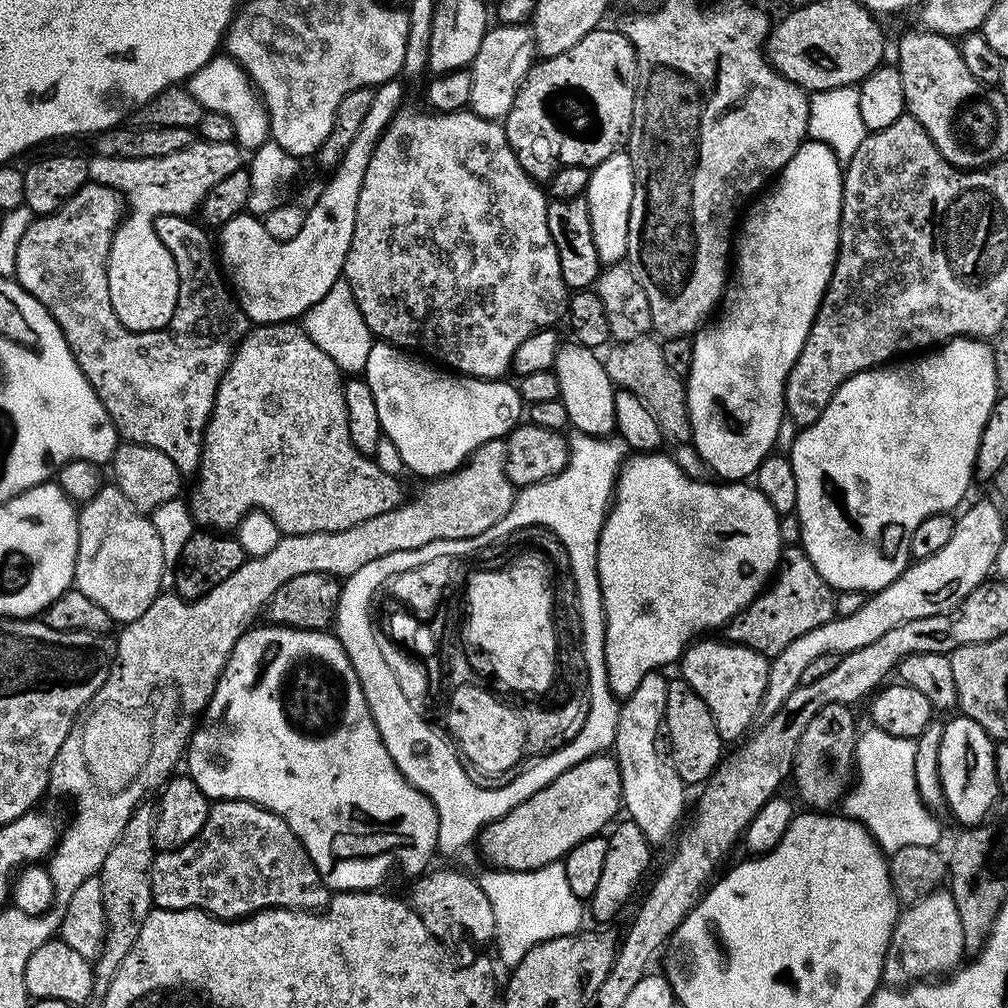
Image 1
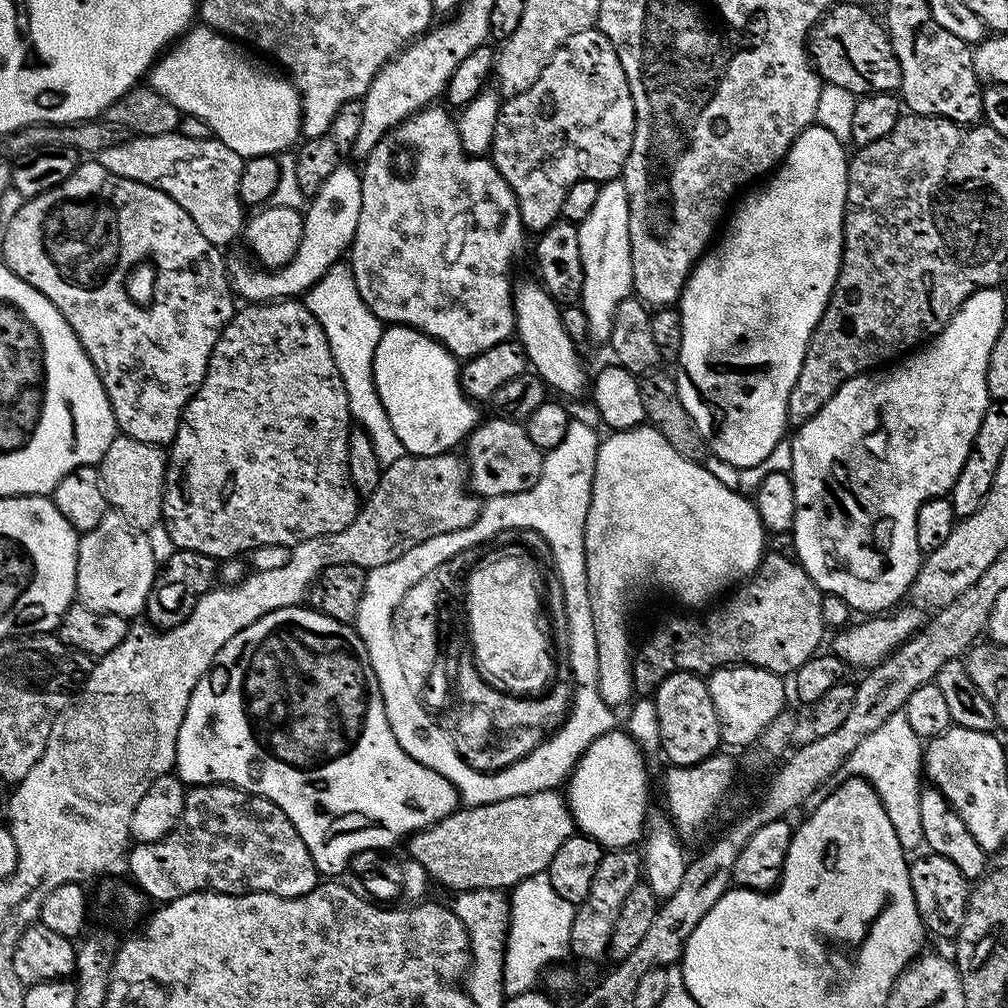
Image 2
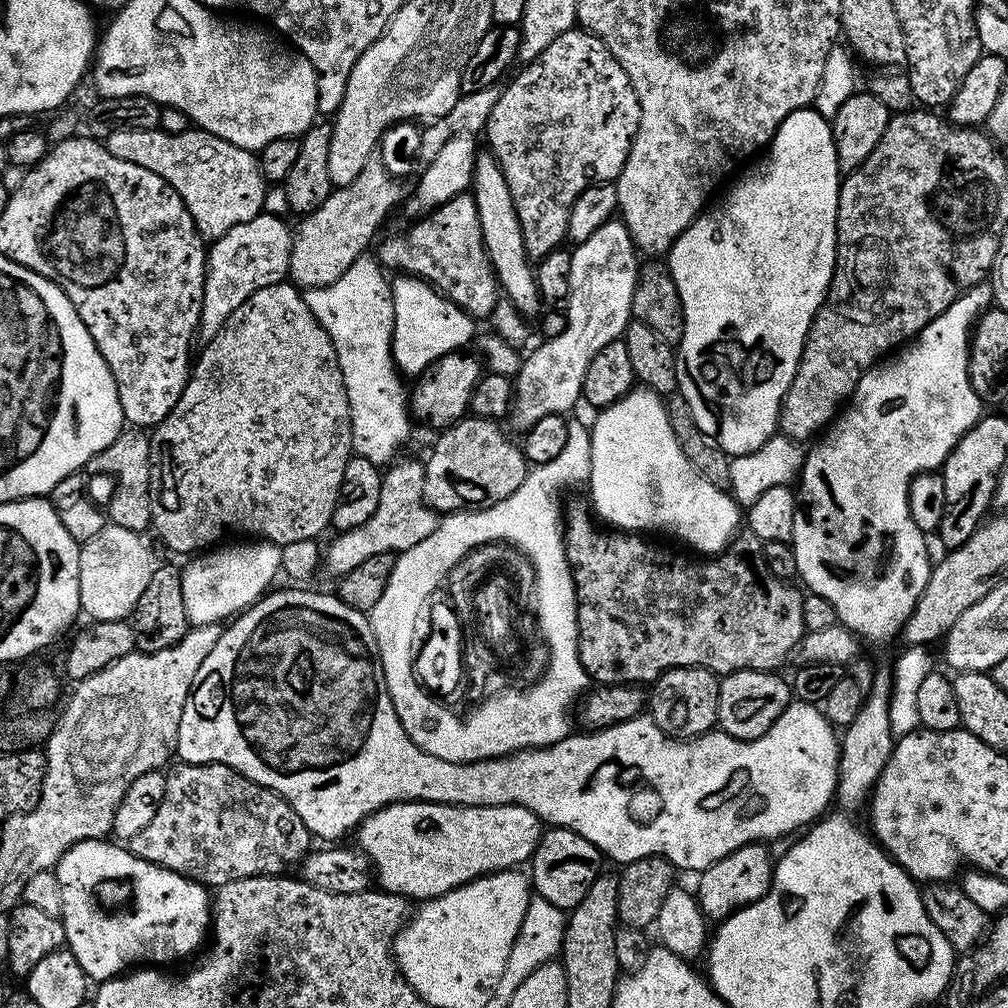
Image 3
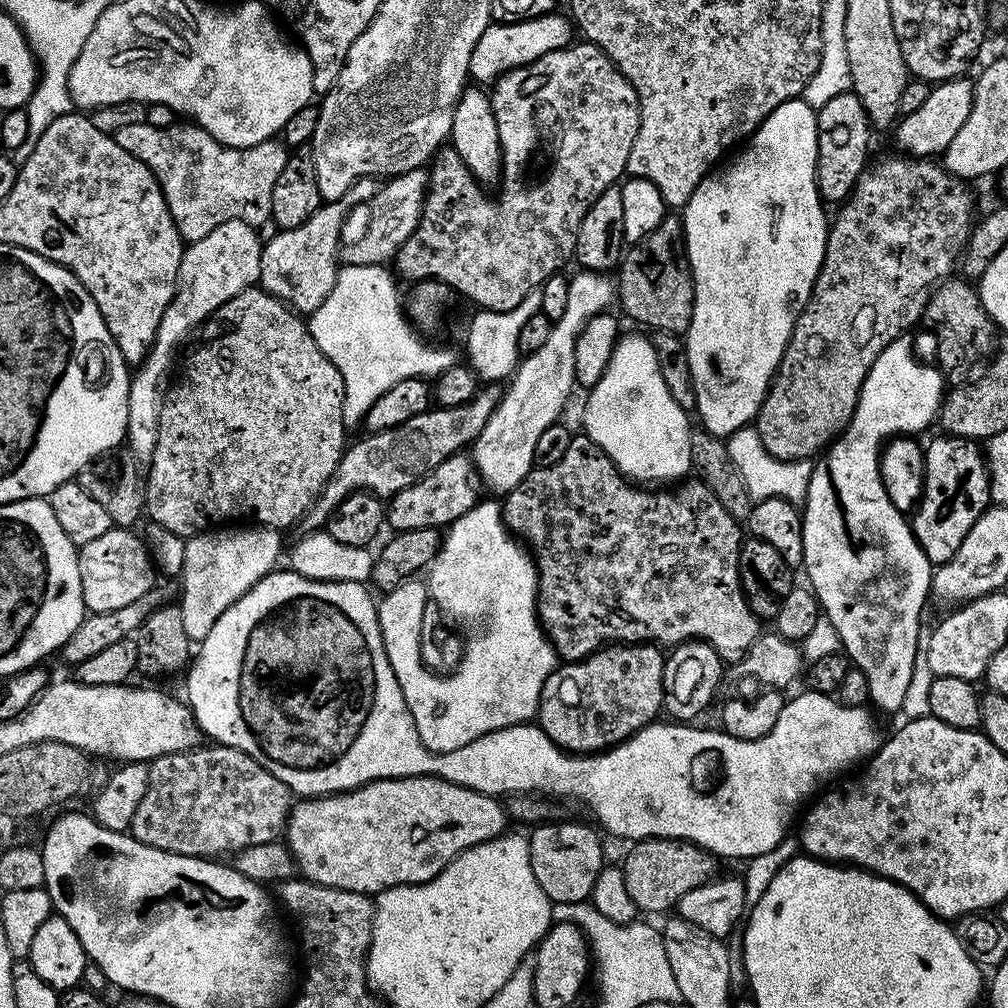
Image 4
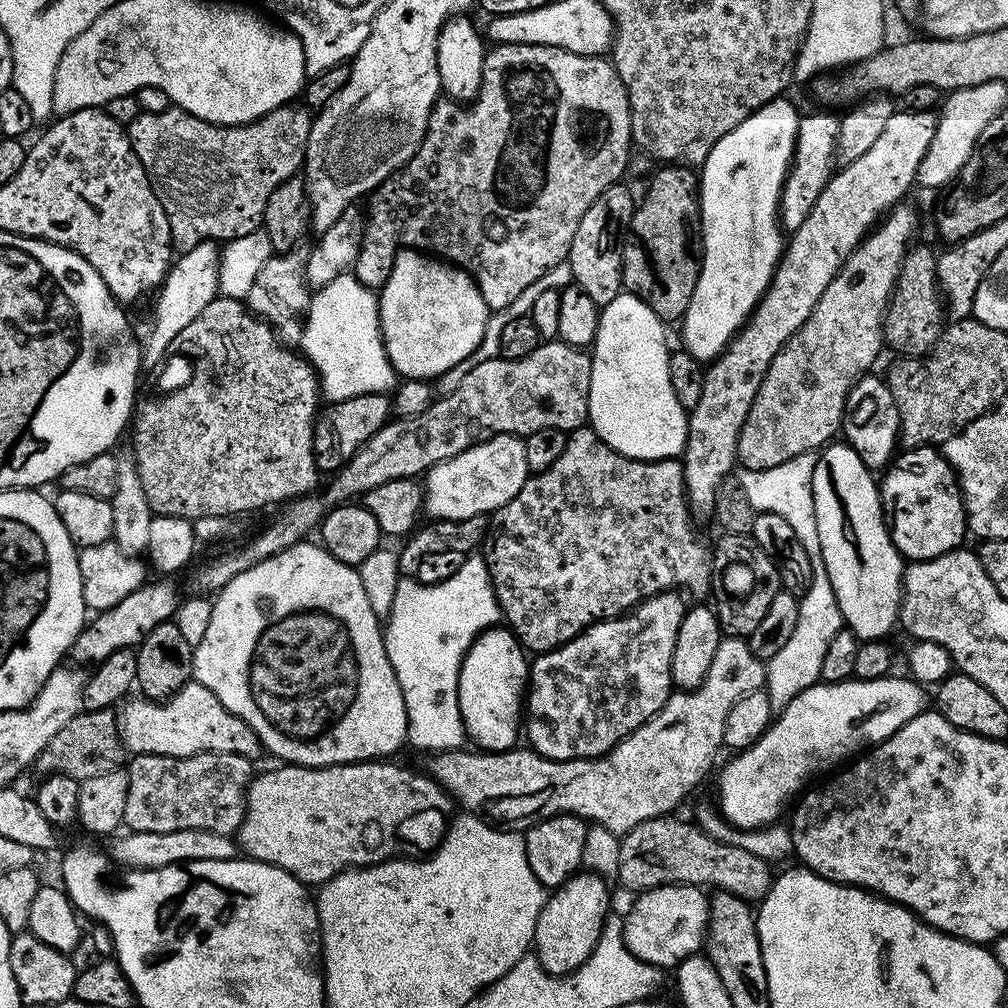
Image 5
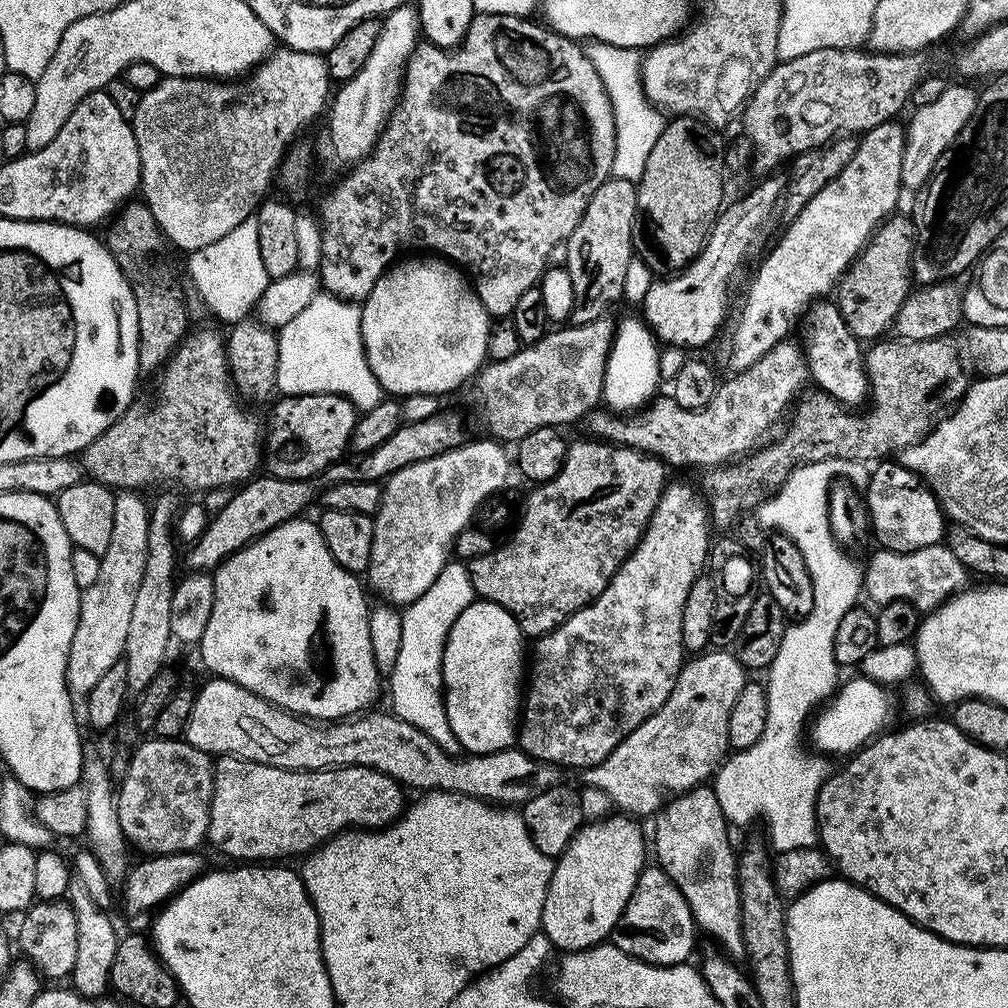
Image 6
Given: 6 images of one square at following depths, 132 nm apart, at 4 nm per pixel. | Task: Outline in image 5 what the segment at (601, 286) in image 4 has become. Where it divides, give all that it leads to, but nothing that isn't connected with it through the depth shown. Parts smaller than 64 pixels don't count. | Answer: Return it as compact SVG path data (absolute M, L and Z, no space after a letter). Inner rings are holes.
M496 436L492 440L484 440L481 444L462 450L449 460L438 462L423 477L425 513L429 512L432 520L461 520L483 516L489 510L500 508L529 478L526 466L526 450L524 442L518 436Z

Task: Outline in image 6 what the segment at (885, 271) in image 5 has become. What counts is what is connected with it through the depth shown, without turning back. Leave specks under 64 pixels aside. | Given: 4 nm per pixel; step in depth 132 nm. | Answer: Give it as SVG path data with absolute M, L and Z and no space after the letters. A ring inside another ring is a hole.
M788 338L781 340L780 343L775 344L773 348L766 350L766 354L762 354L762 358L758 358L758 362L754 362L754 366L750 366L742 372L729 375L729 380L726 381L725 384L723 381L723 383L717 387L714 398L710 398L710 402L704 408L699 408L698 410L686 410L682 406L678 406L678 402L674 402L671 395L664 394L663 396L663 394L660 394L657 395L647 407L637 411L635 414L617 414L611 410L603 410L604 412L600 412L601 410L593 410L589 412L586 417L586 425L588 424L589 430L592 431L589 433L591 433L595 439L607 440L610 444L621 444L624 448L637 448L639 452L648 452L652 456L657 456L658 459L664 461L665 465L668 466L673 466L672 464L708 464L704 466L720 466L725 462L735 461L737 458L743 457L757 447L758 441L756 441L756 439L758 439L763 432L770 431L771 428L783 418L784 411L786 411L786 416L790 405L797 399L798 393L801 391L799 388L802 387L804 383L809 383L810 373L808 370L808 361L802 351L801 345L799 343L791 344L790 341L791 339Z

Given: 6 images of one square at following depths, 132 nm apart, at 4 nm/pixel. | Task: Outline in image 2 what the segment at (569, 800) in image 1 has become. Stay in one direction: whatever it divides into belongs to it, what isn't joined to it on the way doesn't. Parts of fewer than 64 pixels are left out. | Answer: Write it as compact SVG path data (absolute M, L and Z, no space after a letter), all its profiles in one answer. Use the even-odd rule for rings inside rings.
M549 790L493 804L457 807L446 818L415 833L407 841L406 852L426 869L429 881L437 880L452 894L487 888L511 890L526 878L547 873L558 846L573 835L567 799L559 791Z

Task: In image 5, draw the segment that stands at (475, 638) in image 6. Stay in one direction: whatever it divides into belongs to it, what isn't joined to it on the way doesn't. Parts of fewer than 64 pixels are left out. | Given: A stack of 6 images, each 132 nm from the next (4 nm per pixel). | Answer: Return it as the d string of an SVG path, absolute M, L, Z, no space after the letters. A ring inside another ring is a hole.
M504 626L485 628L475 642L468 647L468 653L460 667L458 678L458 706L462 714L464 731L477 749L485 752L507 752L517 747L516 735L522 732L522 705L526 700L526 685L530 671L530 660L519 640Z

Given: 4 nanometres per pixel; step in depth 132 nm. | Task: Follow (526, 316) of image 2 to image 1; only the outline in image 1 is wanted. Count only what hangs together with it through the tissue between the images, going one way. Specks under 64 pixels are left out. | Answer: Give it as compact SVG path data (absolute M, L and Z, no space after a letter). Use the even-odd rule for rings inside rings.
M564 342L556 355L554 371L560 391L558 398L562 406L566 406L569 425L577 432L611 437L616 431L614 398L618 389L613 384L610 374L606 374L603 359L591 348L584 348L575 342Z

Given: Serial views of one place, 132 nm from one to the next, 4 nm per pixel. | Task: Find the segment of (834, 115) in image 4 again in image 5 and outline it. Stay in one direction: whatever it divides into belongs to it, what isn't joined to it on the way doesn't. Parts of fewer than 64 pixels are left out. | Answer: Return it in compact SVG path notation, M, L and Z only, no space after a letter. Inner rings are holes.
M816 110L820 112L812 112L801 115L800 125L798 126L798 134L796 135L796 149L792 155L792 165L788 167L788 173L784 179L782 186L782 194L780 195L780 227L785 233L791 234L798 230L798 226L802 226L802 222L806 222L806 218L810 214L810 210L814 210L814 202L818 202L818 194L822 194L822 190L827 186L829 180L834 175L834 165L836 161L836 139L839 134L839 124L841 117L839 115L831 116L831 111Z

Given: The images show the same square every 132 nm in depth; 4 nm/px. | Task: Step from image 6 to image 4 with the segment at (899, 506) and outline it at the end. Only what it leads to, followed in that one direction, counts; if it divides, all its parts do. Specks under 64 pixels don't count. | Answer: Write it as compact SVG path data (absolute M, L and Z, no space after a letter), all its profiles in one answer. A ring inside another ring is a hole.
M940 434L937 440L927 441L924 449L924 493L920 503L916 505L910 516L912 533L922 546L926 558L934 566L950 562L954 554L958 554L958 546L962 546L962 538L970 534L970 526L978 522L978 518L990 506L992 498L992 481L988 474L985 453L981 445L974 440L961 436Z

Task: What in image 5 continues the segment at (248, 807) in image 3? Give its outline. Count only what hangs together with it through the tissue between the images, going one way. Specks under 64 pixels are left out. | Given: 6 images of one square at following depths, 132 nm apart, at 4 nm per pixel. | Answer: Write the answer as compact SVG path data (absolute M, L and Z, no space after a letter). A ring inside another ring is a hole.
M199 752L193 756L136 754L127 761L128 785L123 827L129 832L210 830L232 836L246 811L253 761L233 752Z

